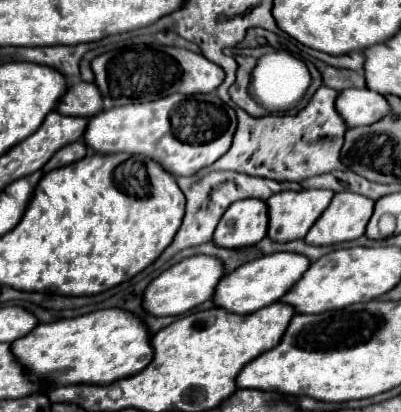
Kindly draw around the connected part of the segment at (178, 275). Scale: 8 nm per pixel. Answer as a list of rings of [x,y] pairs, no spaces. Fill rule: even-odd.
[[[192,255],[160,273],[144,293],[144,309],[156,317],[182,315],[214,297],[218,281],[224,277],[224,263],[212,255]]]

